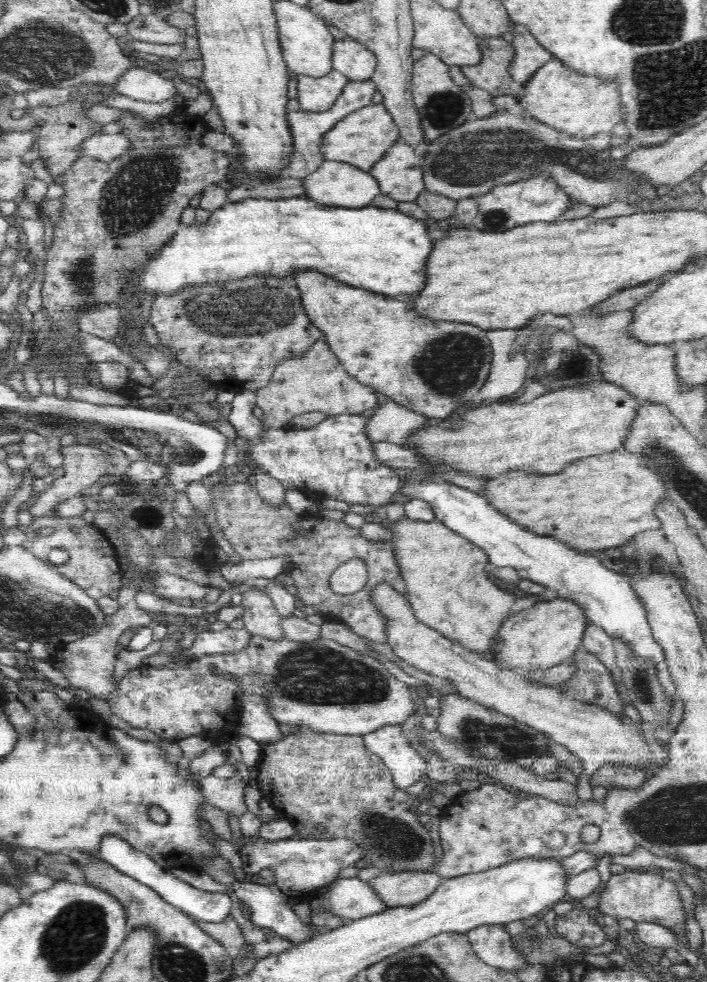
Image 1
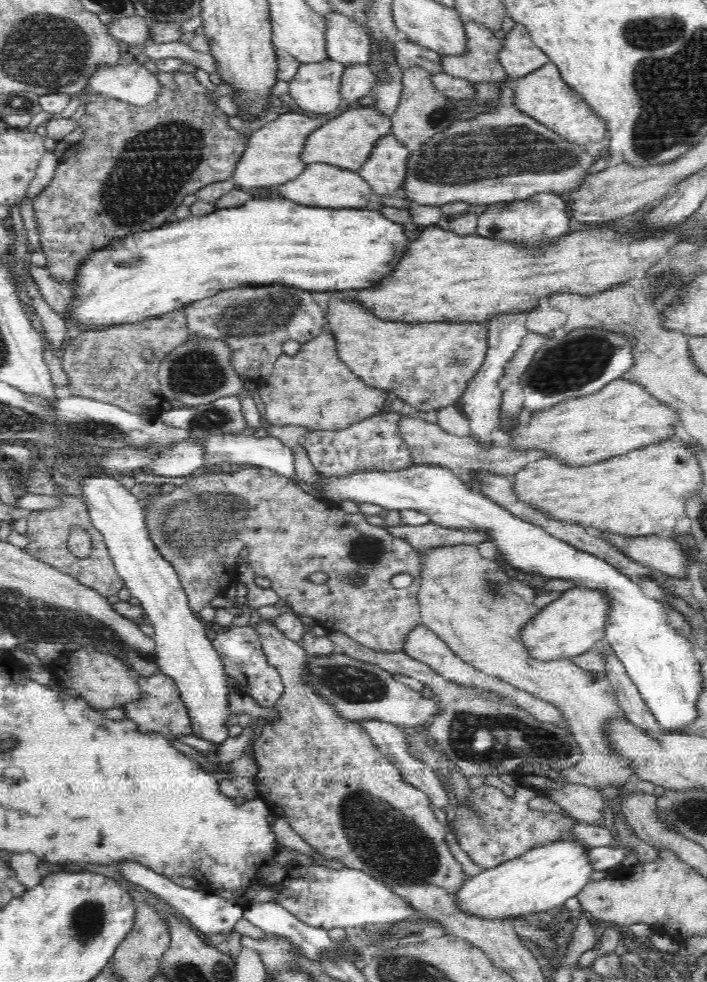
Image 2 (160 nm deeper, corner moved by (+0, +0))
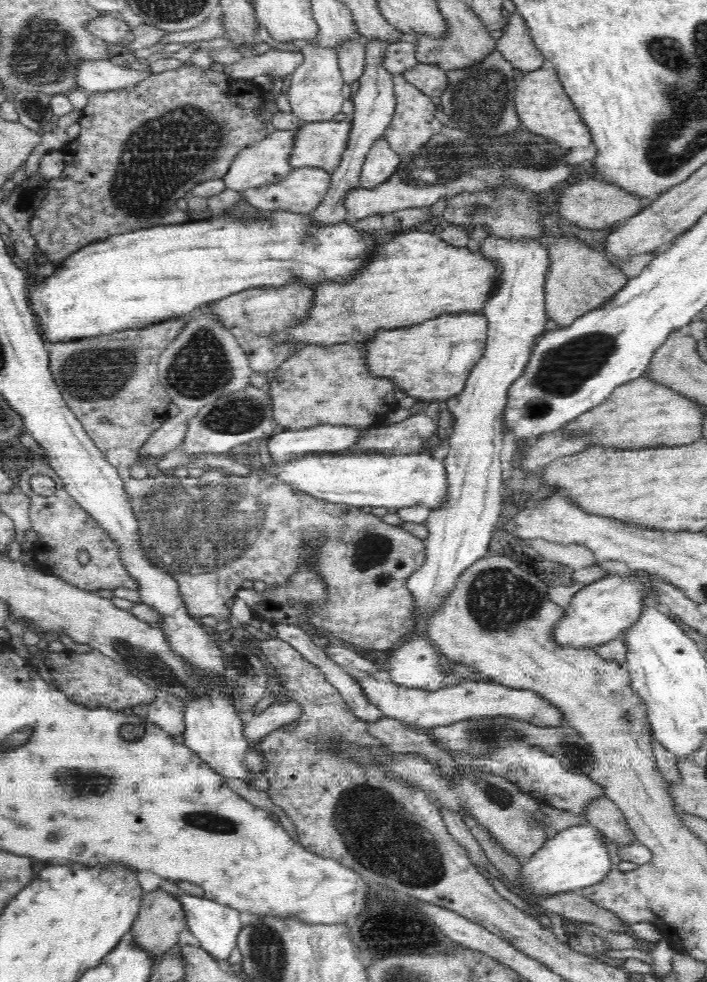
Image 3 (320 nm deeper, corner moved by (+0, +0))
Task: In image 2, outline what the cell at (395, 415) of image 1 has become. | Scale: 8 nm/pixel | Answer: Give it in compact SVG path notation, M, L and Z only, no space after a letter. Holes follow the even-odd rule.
M402 416L398 429L400 429L400 435L402 435L404 443L410 449L413 462L418 464L440 465L449 469L462 468L474 471L480 469L494 475L514 475L518 470L522 470L526 464L548 457L548 453L542 451L542 449L514 449L495 447L494 445L490 448L483 448L470 435L456 436L442 430L437 424L411 416Z

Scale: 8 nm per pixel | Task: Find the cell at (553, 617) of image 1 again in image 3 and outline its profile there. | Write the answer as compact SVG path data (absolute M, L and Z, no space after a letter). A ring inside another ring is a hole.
M640 571L630 576L607 575L592 584L584 586L572 599L558 621L551 629L551 638L558 646L592 649L605 642L620 639L622 632L638 620L643 612L644 602L651 602L651 576Z

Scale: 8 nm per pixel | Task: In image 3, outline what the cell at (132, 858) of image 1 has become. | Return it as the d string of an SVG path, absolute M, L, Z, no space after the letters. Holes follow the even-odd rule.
M194 895L180 896L178 902L182 903L186 924L201 947L216 960L228 961L237 946L237 936L242 928L241 912Z

